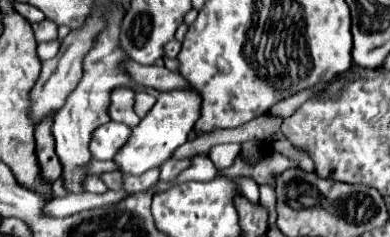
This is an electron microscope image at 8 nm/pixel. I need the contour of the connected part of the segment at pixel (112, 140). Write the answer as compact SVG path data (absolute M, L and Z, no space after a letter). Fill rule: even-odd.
M109 121L103 127L97 127L91 135L91 153L95 159L113 159L113 155L127 143L131 135L131 127L125 123Z

